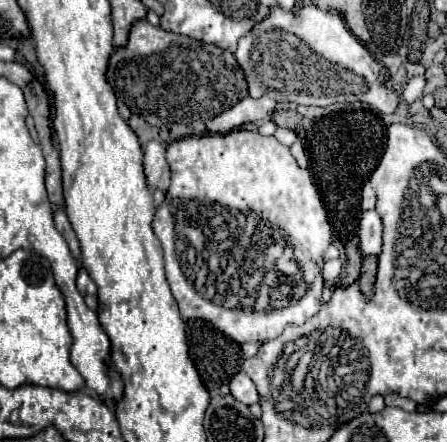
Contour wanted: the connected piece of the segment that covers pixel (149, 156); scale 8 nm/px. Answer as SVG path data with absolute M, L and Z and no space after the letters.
M152 140L144 148L144 170L146 170L146 178L148 178L150 190L154 190L154 188L168 190L170 168L168 168L164 152L166 152L166 148L158 140Z

